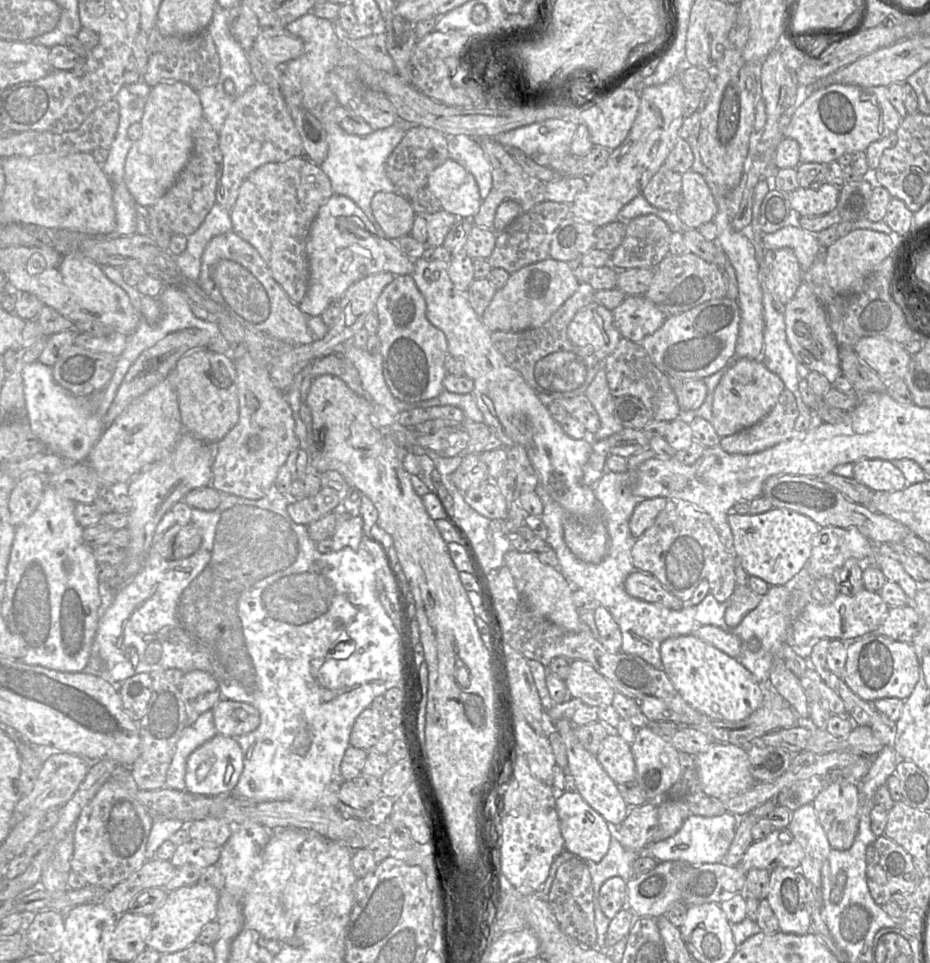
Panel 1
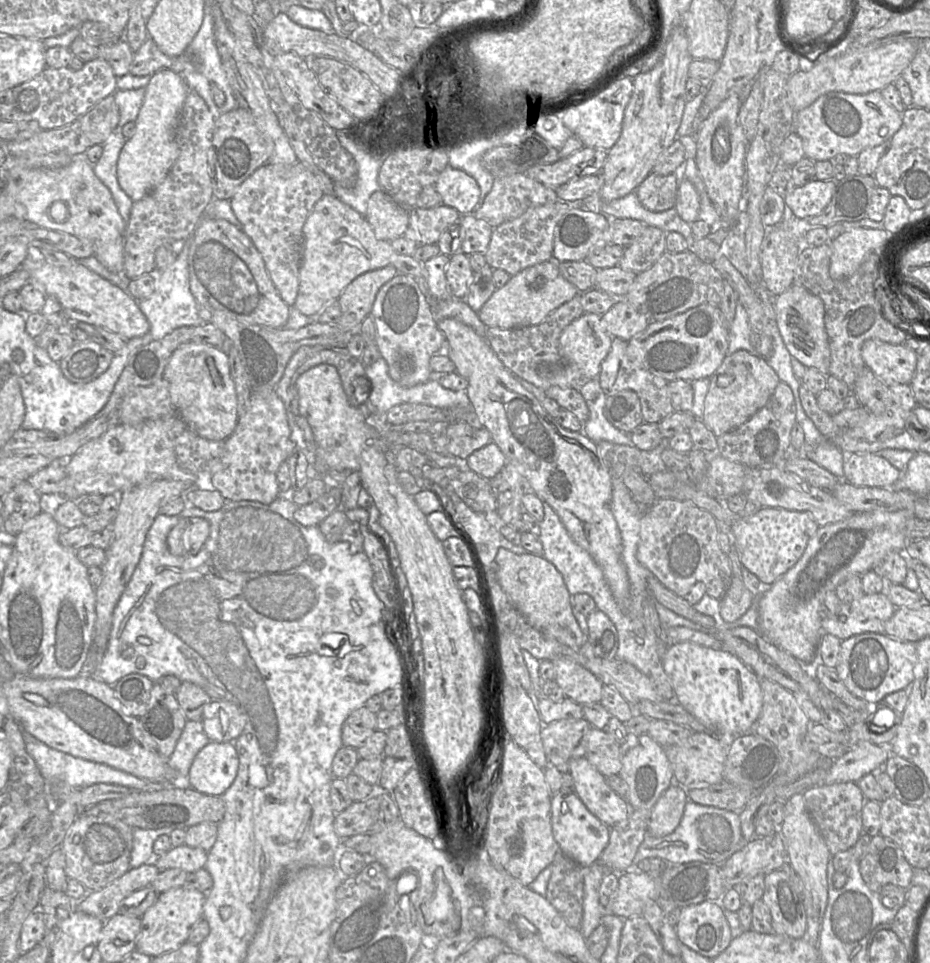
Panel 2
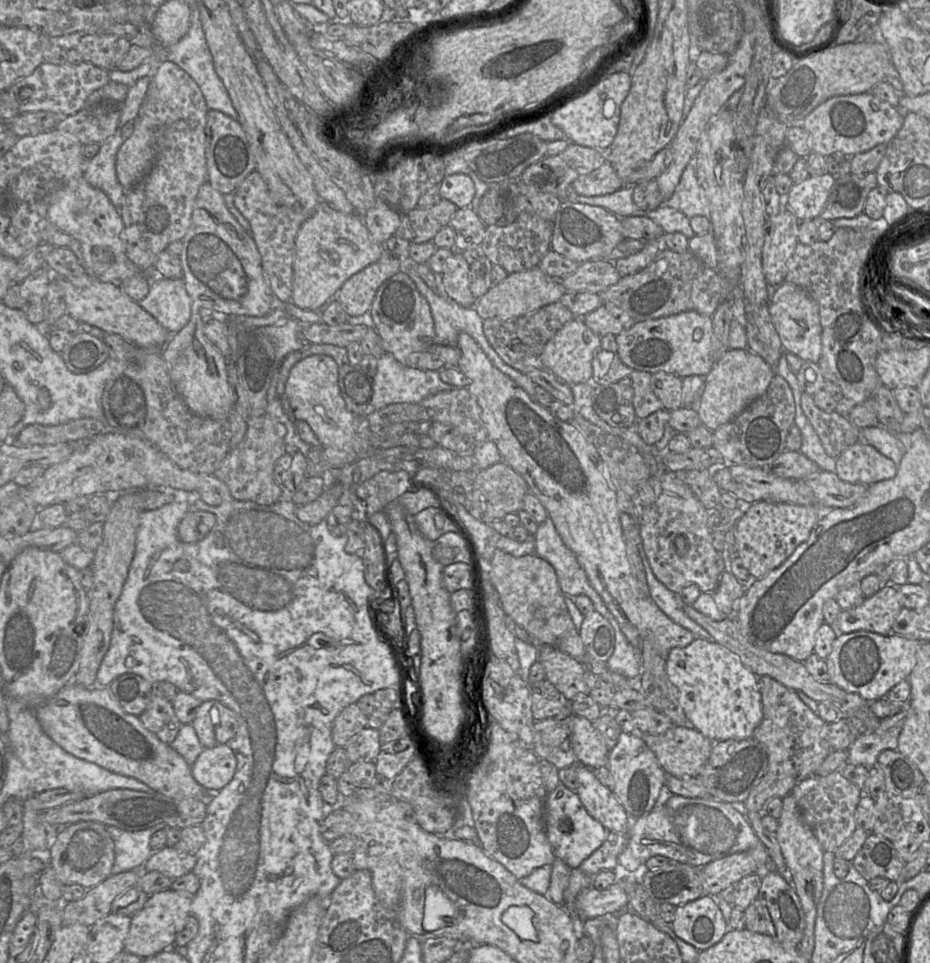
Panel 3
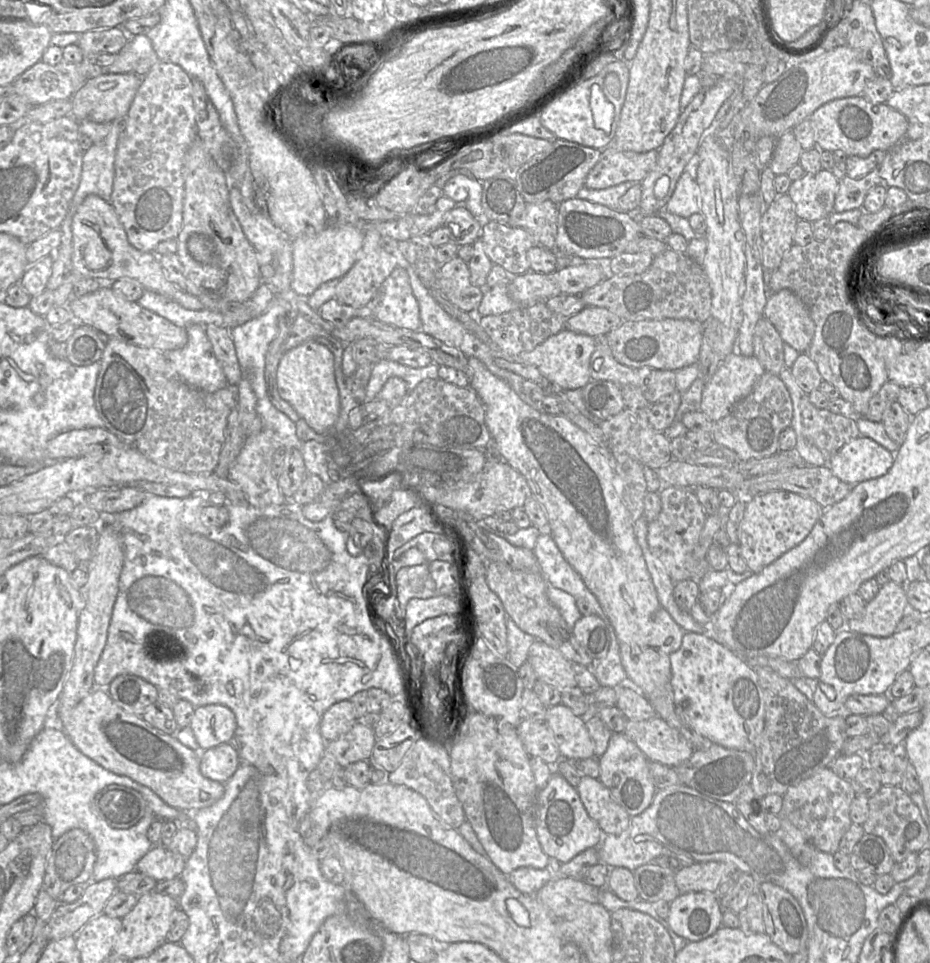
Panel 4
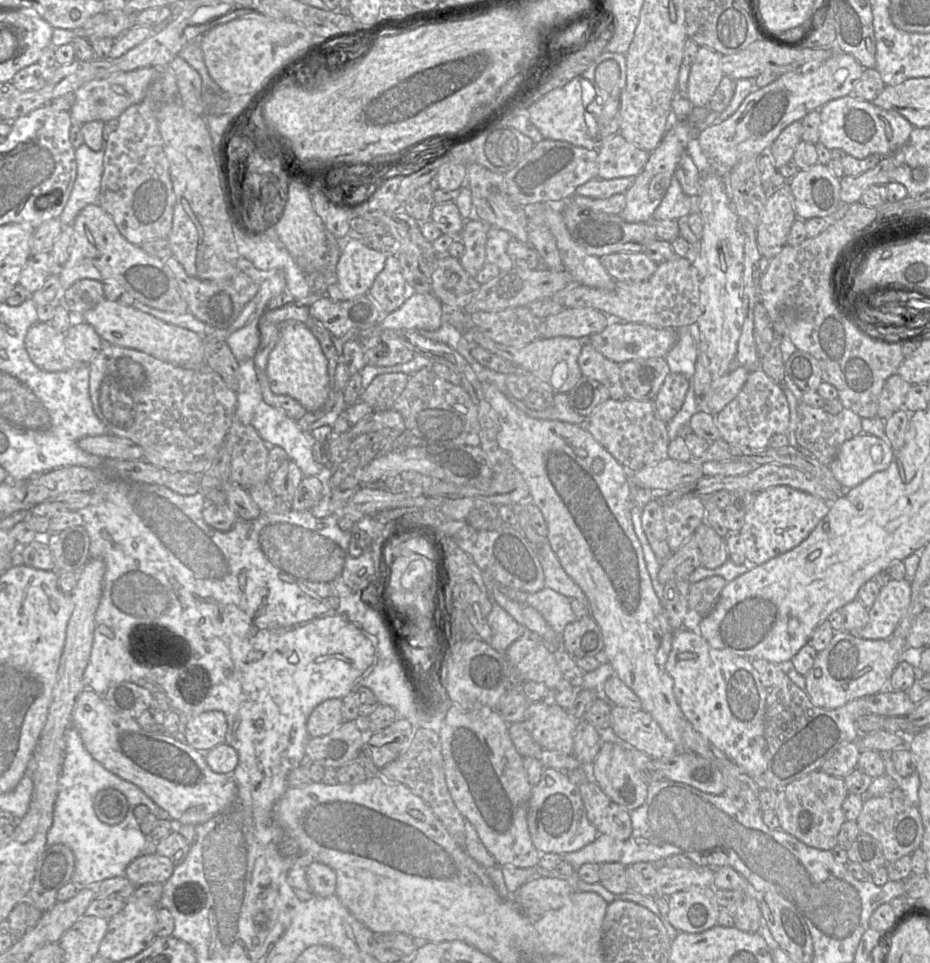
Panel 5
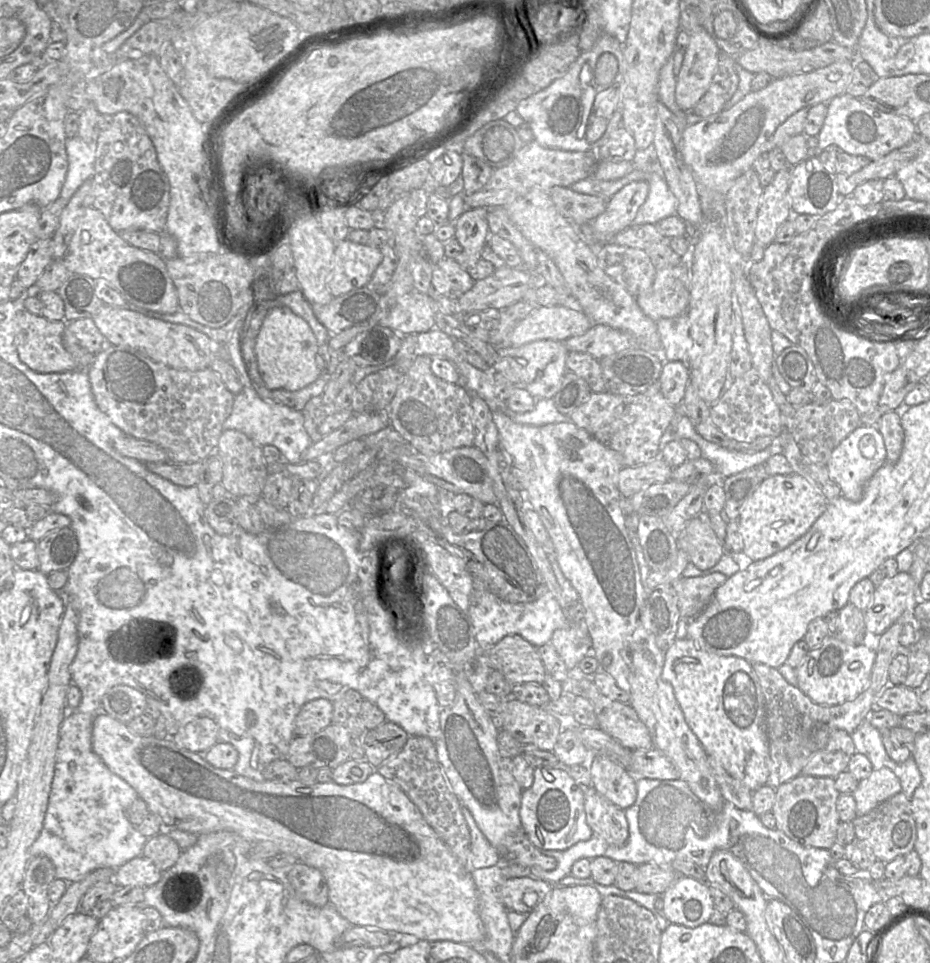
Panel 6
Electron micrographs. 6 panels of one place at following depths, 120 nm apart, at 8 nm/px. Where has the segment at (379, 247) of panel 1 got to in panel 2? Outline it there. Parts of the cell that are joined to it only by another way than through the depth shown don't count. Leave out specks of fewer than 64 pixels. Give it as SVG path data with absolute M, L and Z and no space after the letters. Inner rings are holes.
M325 194L314 206L302 229L302 258L299 288L294 306L310 318L318 318L324 307L338 300L342 291L358 276L392 265L398 274L424 278L424 263L398 254L391 241L377 239L365 216L334 194Z

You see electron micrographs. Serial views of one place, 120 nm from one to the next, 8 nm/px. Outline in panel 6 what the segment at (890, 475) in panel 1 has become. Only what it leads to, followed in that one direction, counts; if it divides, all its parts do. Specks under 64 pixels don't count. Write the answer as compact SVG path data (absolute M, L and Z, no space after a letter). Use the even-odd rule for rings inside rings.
M860 425L851 432L832 452L826 464L829 475L841 489L842 496L858 502L874 473L887 462L884 438L876 426Z

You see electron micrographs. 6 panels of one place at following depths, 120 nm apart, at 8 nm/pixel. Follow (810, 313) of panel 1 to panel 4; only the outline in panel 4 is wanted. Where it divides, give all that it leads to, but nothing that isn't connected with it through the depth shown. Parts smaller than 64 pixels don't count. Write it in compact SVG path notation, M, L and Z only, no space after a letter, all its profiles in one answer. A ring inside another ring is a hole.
M782 289L770 293L763 316L772 323L784 343L799 352L807 351L814 336L815 324L808 307L794 292Z

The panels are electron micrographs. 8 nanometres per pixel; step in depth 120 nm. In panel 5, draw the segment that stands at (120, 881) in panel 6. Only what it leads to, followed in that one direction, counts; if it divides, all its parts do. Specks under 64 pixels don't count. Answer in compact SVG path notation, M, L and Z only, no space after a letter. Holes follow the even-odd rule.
M148 851L127 866L124 876L136 886L164 884L173 874L175 867L170 859Z

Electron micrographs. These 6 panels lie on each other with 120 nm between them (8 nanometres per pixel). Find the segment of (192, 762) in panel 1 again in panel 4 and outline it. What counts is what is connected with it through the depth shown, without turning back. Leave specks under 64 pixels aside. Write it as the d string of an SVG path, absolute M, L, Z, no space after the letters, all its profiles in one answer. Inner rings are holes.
M228 743L199 753L200 772L210 780L225 784L238 769L238 754Z

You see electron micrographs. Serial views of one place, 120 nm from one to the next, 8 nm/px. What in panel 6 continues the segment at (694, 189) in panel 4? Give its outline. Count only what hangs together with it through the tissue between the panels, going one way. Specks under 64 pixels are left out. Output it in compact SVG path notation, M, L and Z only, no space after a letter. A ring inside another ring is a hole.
M645 172L649 184L649 193L644 204L639 208L631 226L657 224L662 219L676 214L678 200L670 191L661 172Z

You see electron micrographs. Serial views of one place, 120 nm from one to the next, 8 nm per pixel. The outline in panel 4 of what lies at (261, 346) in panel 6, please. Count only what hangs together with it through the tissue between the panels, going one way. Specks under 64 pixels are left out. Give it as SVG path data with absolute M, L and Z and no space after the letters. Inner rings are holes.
M307 341L287 351L276 372L279 396L289 403L300 419L319 434L330 434L340 414L340 397L334 374L334 357L323 344Z

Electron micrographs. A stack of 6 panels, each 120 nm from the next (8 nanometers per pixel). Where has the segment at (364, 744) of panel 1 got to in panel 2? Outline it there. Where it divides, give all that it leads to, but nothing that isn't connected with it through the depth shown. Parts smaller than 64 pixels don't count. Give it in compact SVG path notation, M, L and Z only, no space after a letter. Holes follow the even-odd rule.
M365 706L351 712L342 725L343 746L359 748L377 730L376 714Z

